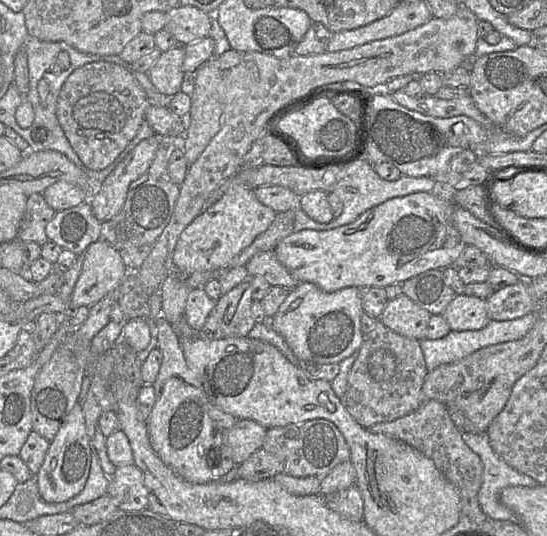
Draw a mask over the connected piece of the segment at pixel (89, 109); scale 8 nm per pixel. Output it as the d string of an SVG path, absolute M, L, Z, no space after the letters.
M96 61L77 68L66 79L57 100L56 115L85 167L102 170L136 136L149 106L143 87L130 71L112 62Z

